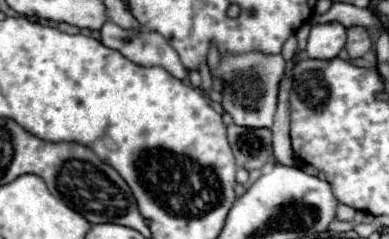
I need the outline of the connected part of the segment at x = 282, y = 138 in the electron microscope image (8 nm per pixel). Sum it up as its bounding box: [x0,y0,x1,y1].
[271,77,295,165]

